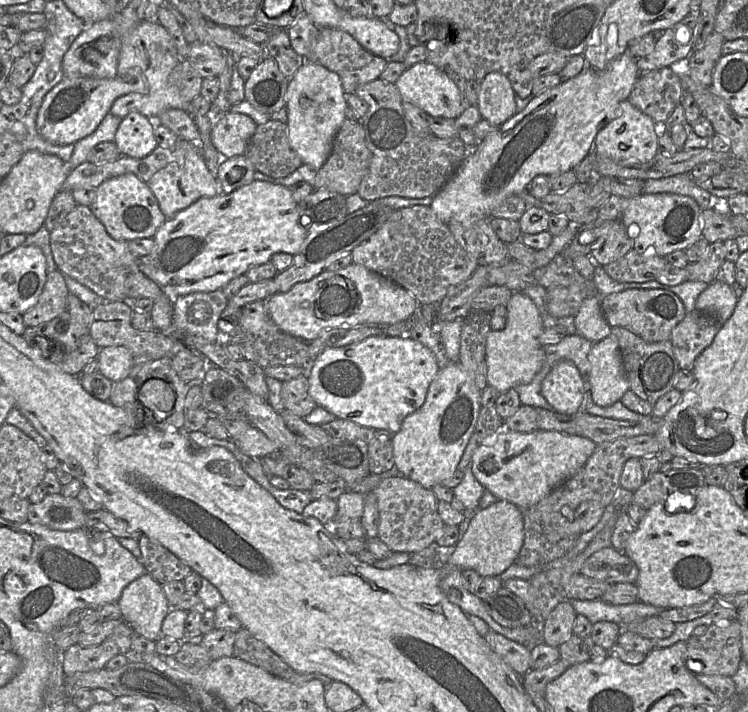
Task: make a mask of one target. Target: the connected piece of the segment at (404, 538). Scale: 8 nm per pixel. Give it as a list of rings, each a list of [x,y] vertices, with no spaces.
[[[393,476],[381,480],[372,493],[377,498],[380,517],[377,537],[392,553],[412,554],[435,543],[445,523],[438,514],[438,499],[432,489],[424,488],[419,483],[402,476]]]

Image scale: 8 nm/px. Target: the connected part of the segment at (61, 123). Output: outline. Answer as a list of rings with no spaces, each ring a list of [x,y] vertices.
[[[139,67],[130,69],[122,77],[64,78],[45,95],[36,118],[37,131],[52,144],[75,144],[95,131],[118,97],[129,93],[146,94],[147,91],[147,82]]]

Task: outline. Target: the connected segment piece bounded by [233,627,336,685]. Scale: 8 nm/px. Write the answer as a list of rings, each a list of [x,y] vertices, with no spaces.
[[[244,627],[236,634],[233,656],[258,666],[272,675],[293,684],[302,684],[313,680],[319,680],[325,685],[336,682],[322,674],[302,674],[296,672],[264,642],[255,638]]]

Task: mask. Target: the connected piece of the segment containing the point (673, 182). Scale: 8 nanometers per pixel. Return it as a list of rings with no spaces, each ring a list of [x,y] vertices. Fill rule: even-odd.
[[[690,173],[644,181],[643,194],[672,193],[695,200],[701,210],[708,208],[710,193],[696,185]]]

